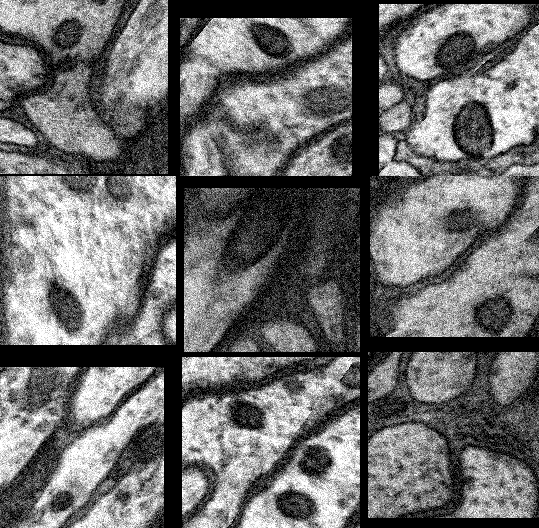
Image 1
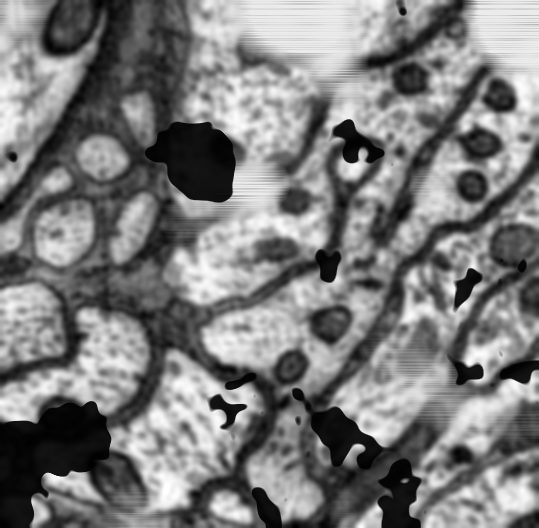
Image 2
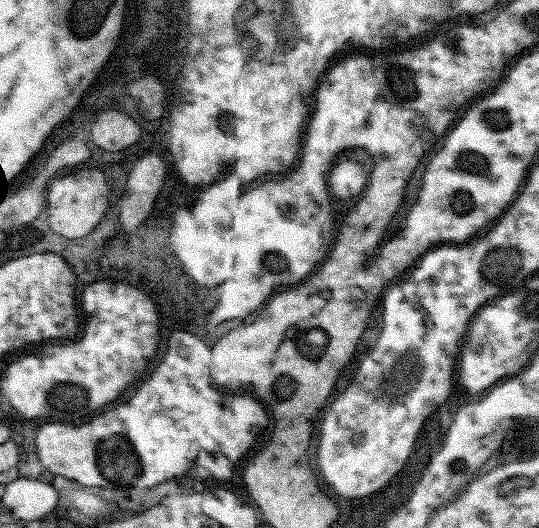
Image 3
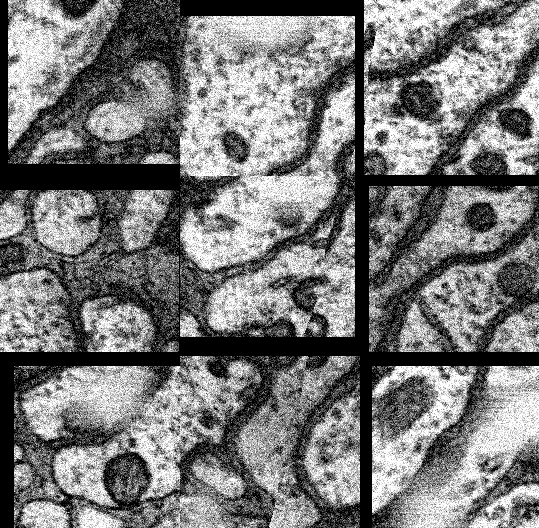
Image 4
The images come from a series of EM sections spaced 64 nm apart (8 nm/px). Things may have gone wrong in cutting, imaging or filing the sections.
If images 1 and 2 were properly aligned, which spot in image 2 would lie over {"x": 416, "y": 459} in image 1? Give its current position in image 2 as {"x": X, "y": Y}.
{"x": 33, "y": 315}

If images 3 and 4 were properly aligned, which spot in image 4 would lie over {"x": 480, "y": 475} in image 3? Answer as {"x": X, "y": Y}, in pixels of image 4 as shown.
{"x": 495, "y": 495}

